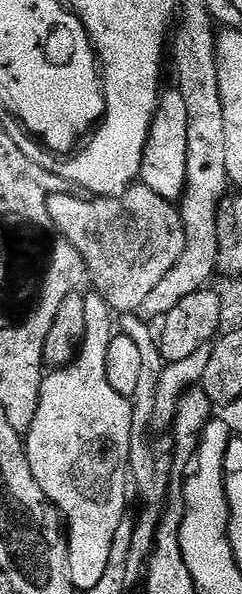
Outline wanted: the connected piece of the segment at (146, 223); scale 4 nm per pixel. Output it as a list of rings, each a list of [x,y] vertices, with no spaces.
[[[137,184],[118,198],[84,197],[75,198],[75,193],[56,194],[48,199],[48,222],[53,226],[60,238],[72,246],[86,260],[88,278],[93,282],[95,293],[101,296],[116,312],[139,311],[142,300],[162,284],[162,280],[178,264],[188,244],[188,236],[184,232],[184,219],[173,203],[166,201],[158,192],[150,192],[150,188]]]

